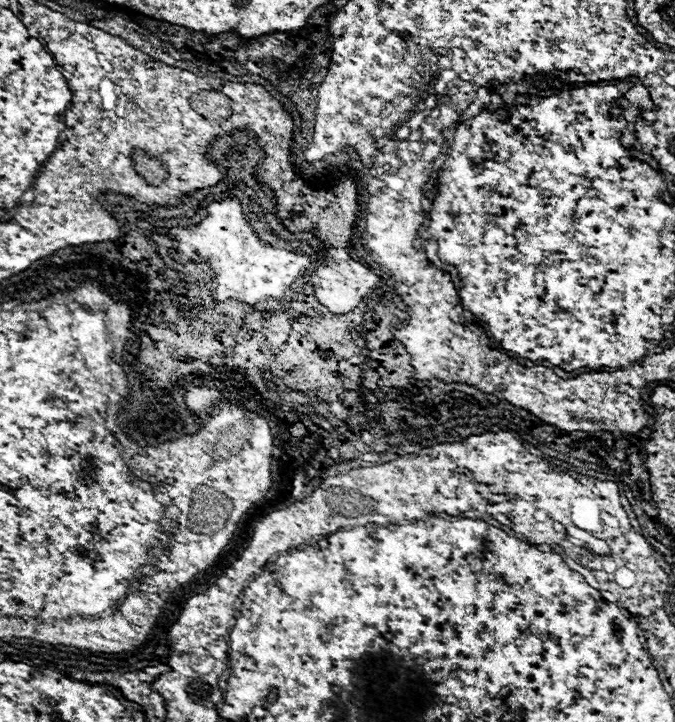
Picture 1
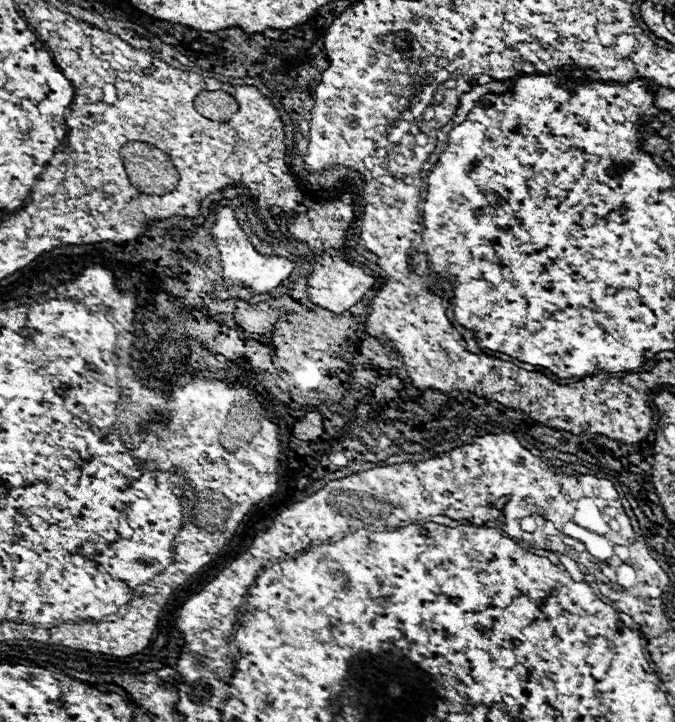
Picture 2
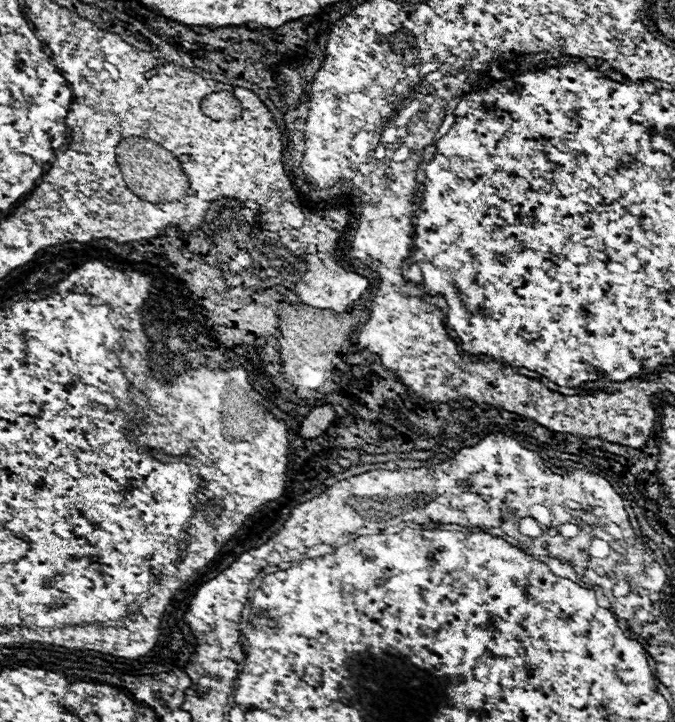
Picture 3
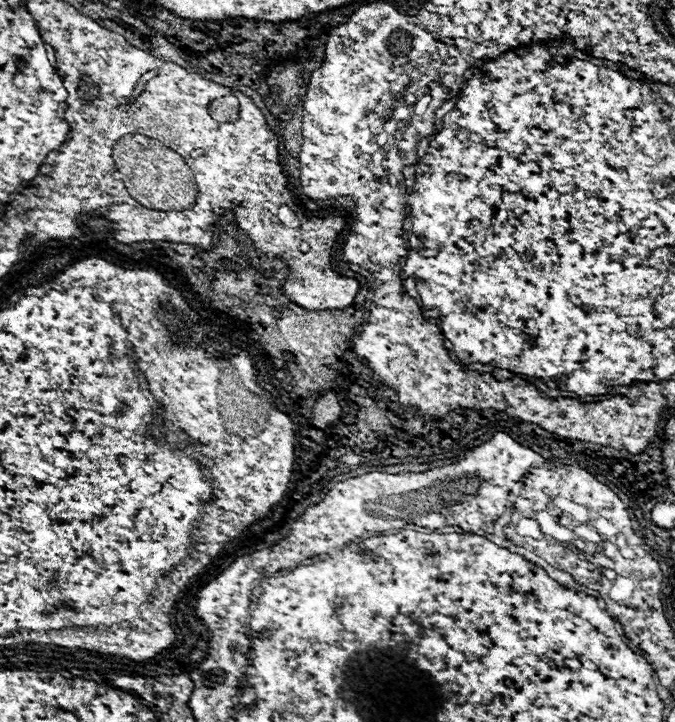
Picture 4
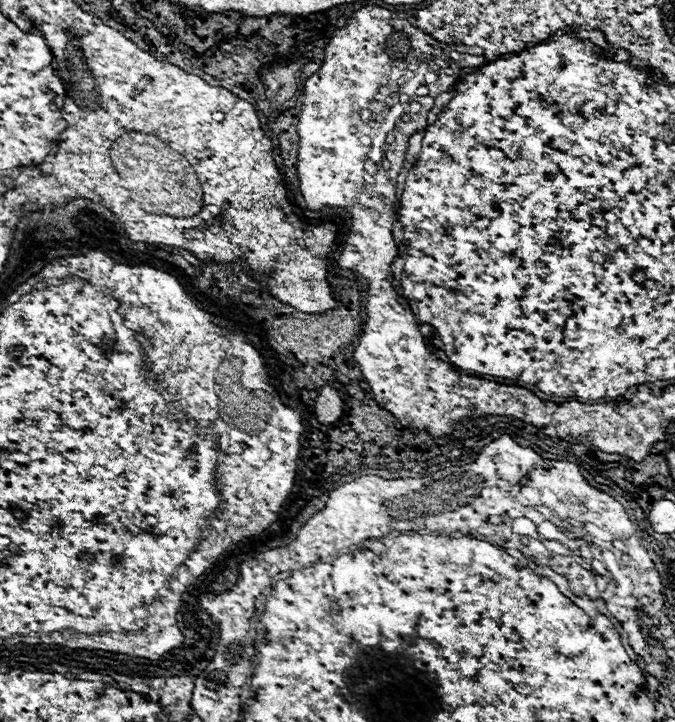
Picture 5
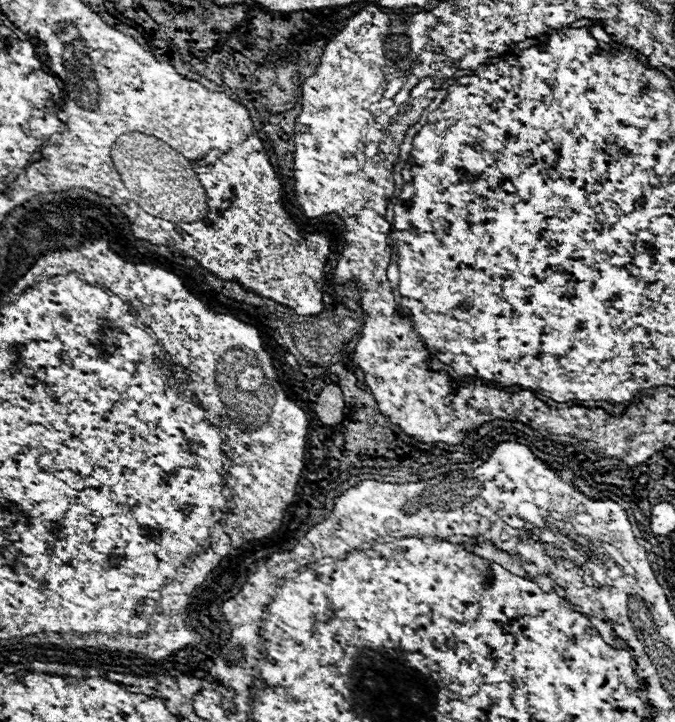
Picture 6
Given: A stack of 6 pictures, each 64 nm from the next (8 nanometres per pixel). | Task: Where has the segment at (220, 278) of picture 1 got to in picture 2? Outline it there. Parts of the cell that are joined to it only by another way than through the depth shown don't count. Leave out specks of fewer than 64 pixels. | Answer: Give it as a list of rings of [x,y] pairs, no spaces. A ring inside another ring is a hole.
[[[216,208],[216,222],[212,226],[212,236],[218,240],[218,250],[220,250],[220,258],[222,258],[222,266],[224,266],[224,282],[226,284],[242,282],[242,284],[252,288],[252,294],[272,292],[298,266],[296,262],[290,262],[290,260],[284,260],[284,258],[266,258],[266,256],[260,256],[252,248],[248,236],[238,226],[238,222],[234,218],[234,212],[230,208]]]

